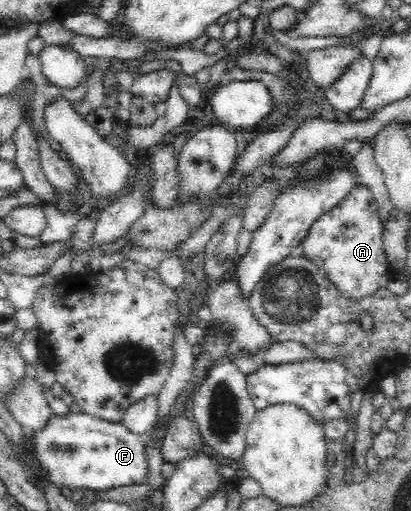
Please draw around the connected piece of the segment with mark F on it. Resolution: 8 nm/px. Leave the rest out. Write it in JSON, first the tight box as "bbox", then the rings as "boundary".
{"bbox":[32,412,148,491],"boundary":[[[69,412],[66,416],[52,415],[46,426],[32,436],[35,445],[35,455],[41,462],[47,480],[60,486],[62,490],[86,488],[92,491],[108,490],[128,484],[145,483],[148,478],[148,461],[145,442],[140,435],[132,434],[122,423],[108,422],[86,413]]]}

